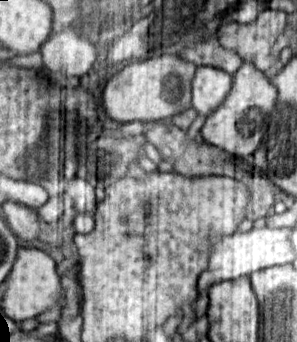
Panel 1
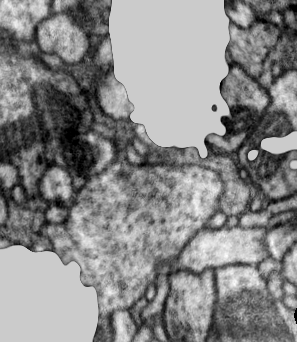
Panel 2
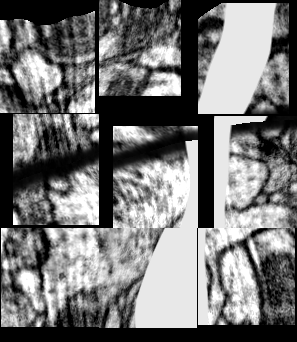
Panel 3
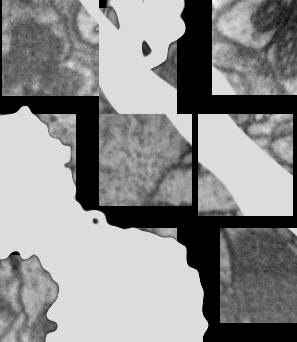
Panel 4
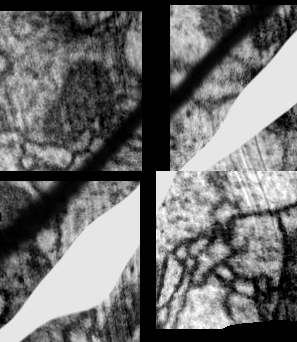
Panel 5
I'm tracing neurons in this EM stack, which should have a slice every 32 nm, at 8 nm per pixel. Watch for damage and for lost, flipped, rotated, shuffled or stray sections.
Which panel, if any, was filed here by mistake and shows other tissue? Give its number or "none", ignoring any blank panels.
none

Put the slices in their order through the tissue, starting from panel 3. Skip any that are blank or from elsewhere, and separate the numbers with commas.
3, 5, 1, 4, 2

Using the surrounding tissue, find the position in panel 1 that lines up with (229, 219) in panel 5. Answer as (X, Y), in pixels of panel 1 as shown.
(208, 289)

